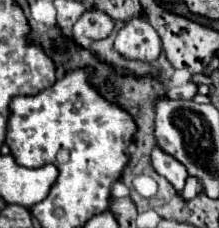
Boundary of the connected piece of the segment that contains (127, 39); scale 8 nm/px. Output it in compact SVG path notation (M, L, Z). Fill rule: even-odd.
M137 16L127 20L125 26L117 32L115 50L127 58L155 62L161 52L161 40L155 28L151 28L143 16Z

